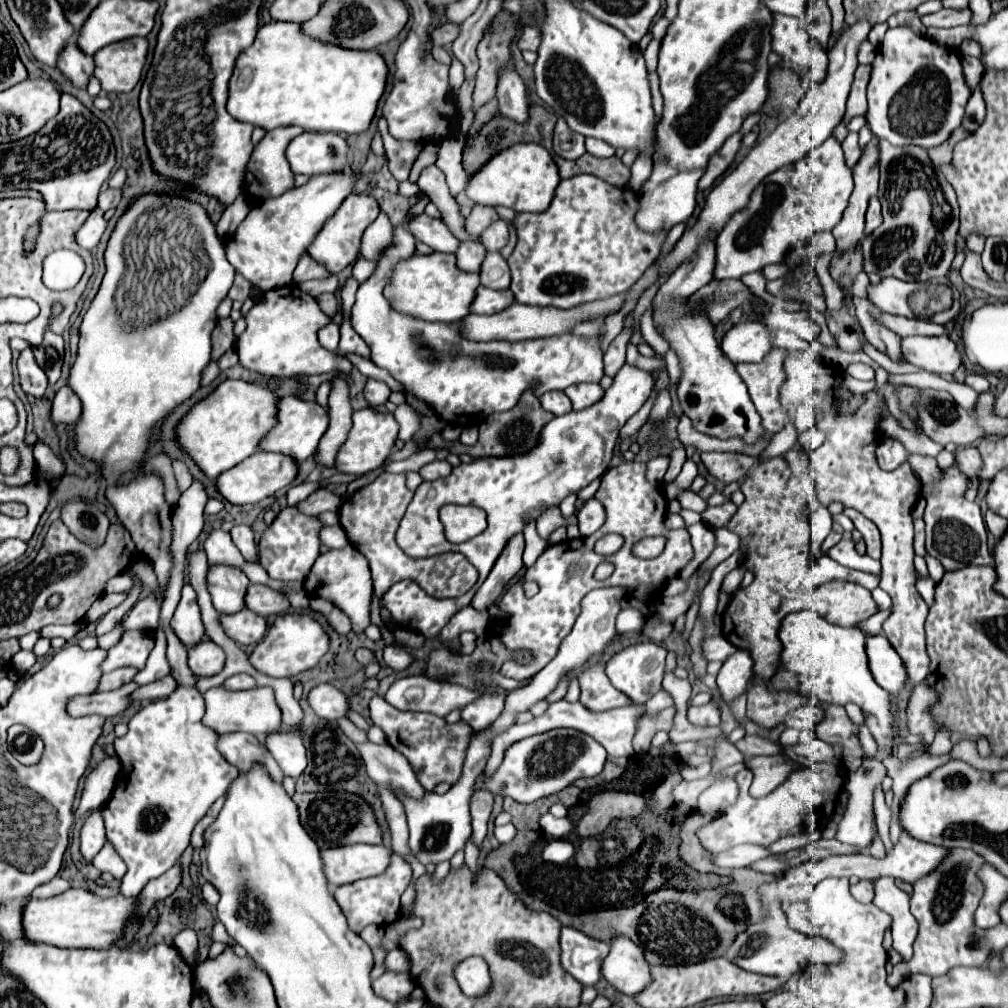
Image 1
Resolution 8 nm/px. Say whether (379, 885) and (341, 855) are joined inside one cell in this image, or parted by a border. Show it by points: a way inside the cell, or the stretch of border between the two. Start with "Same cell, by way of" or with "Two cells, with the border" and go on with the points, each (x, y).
Two cells, with the border (332, 889), (344, 884), (357, 882), (362, 878), (383, 874), (384, 870), (387, 870), (388, 864), (391, 863), (391, 853), (393, 853)

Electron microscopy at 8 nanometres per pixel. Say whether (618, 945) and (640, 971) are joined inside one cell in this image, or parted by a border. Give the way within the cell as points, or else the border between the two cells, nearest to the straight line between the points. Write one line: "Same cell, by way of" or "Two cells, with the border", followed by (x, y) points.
Same cell, by way of (626, 957)

